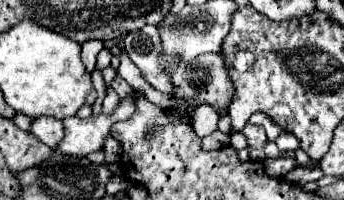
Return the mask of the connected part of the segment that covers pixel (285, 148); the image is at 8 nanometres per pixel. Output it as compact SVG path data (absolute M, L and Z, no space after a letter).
M281 132L279 138L275 140L277 148L281 152L289 152L289 150L297 150L299 148L299 140L295 136L291 136L291 132Z

